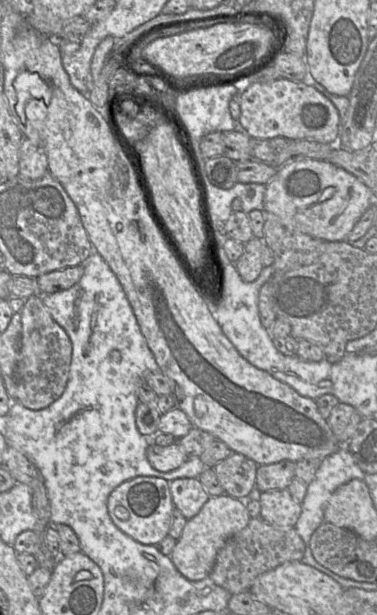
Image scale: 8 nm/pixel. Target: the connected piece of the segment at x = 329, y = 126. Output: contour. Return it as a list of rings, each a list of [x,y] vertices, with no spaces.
[[[279,78],[265,83],[251,83],[237,86],[241,93],[238,127],[243,128],[250,138],[270,140],[285,137],[293,140],[312,140],[336,147],[340,131],[340,115],[335,105],[322,93],[303,82]]]

